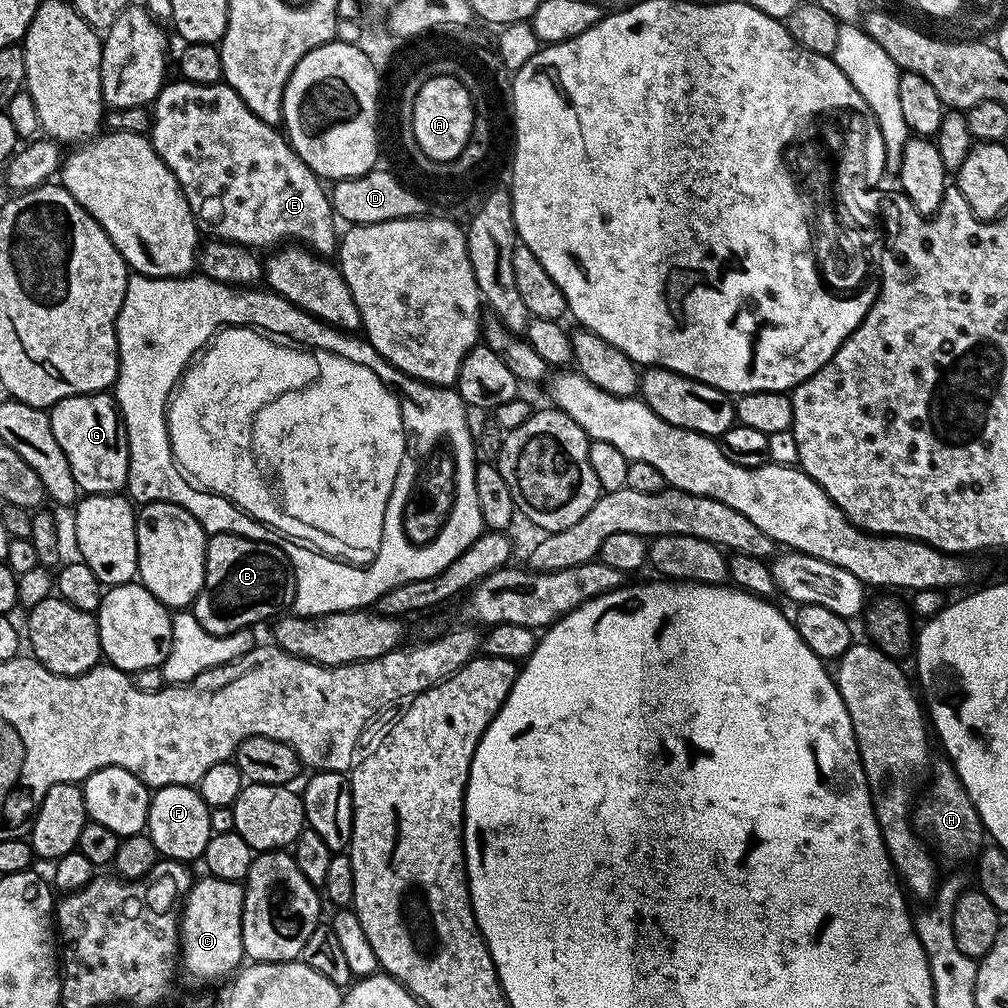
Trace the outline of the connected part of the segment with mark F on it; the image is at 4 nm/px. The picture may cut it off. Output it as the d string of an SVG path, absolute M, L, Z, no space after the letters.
M166 786L155 789L148 801L148 826L146 835L154 842L157 853L169 860L181 862L199 861L206 850L206 842L214 835L210 826L208 803L200 797L195 787Z

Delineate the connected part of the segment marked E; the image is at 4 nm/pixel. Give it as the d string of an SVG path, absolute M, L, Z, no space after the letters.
M176 78L173 84L171 81L161 88L150 105L150 113L150 139L154 150L178 178L197 225L204 227L205 224L216 231L213 233L219 239L253 250L272 250L285 242L295 242L325 258L337 251L338 220L321 177L302 162L285 133L277 125L262 122L228 84L199 84Z

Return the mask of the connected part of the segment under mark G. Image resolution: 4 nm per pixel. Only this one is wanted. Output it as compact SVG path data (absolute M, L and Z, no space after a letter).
M93 392L86 396L62 398L50 409L50 426L54 430L54 438L58 438L58 446L62 446L62 454L66 454L66 462L70 462L70 470L74 474L77 489L84 494L116 494L128 483L128 435L124 432L124 422L120 418L120 409L115 395L108 392Z

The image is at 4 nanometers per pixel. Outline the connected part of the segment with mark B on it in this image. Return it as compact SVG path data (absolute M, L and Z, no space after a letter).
M213 532L207 537L204 554L204 584L196 595L190 611L198 618L201 626L210 630L210 634L225 636L243 628L252 628L267 616L275 617L281 611L279 608L283 604L291 605L295 599L296 573L292 571L292 563L282 559L278 546L229 532Z

